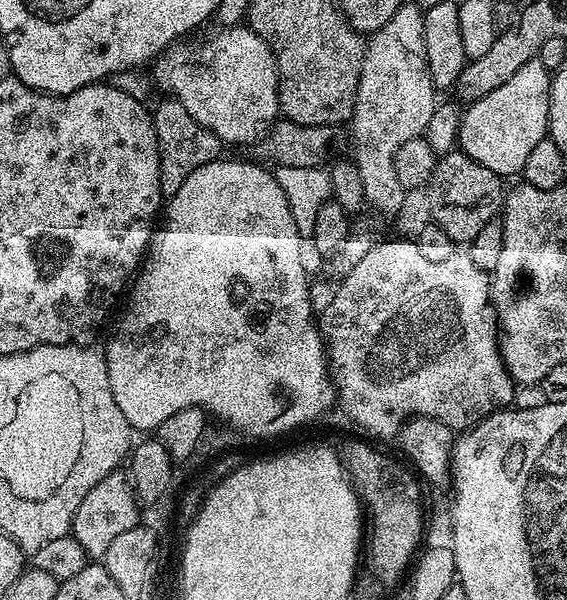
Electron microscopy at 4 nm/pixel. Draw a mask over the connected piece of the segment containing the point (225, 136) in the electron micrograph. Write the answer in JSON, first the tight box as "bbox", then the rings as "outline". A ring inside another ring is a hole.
{"bbox":[155,25,280,146],"outline":[[[247,25],[229,26],[227,28],[217,29],[217,34],[213,38],[208,38],[205,42],[200,42],[197,46],[184,46],[185,44],[176,44],[164,51],[159,58],[155,59],[156,66],[156,82],[165,90],[165,95],[171,96],[175,101],[182,104],[182,108],[186,108],[186,112],[190,112],[190,116],[194,116],[194,120],[198,120],[198,124],[202,124],[202,128],[210,128],[210,132],[214,132],[214,136],[220,138],[221,143],[232,146],[244,146],[255,143],[257,139],[268,133],[270,127],[277,121],[280,114],[280,73],[276,71],[276,57],[272,54],[272,50],[266,44],[266,40],[262,40],[262,36],[258,36]]]}

